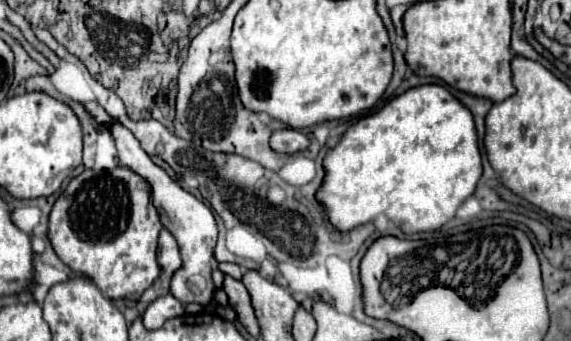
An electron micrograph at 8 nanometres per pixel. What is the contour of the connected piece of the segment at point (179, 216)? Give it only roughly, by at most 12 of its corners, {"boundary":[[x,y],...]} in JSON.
{"boundary":[[115,122],[119,160],[151,184],[183,266],[171,294],[211,304],[217,224],[209,206]]}

